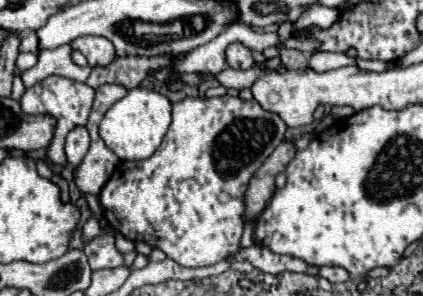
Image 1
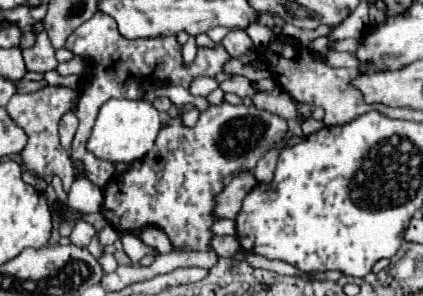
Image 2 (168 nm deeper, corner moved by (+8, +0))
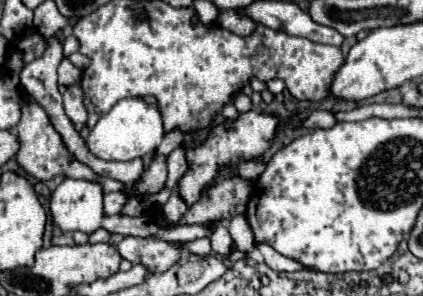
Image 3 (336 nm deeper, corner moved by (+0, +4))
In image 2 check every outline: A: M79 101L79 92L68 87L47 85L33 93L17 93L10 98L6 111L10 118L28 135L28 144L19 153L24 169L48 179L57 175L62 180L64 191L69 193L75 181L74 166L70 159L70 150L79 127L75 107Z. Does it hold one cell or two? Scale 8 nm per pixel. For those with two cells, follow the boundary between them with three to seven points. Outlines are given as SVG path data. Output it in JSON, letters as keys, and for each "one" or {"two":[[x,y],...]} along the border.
{"A":{"two":[[74,112],[68,110],[61,117],[58,124],[58,140],[69,151]]}}

